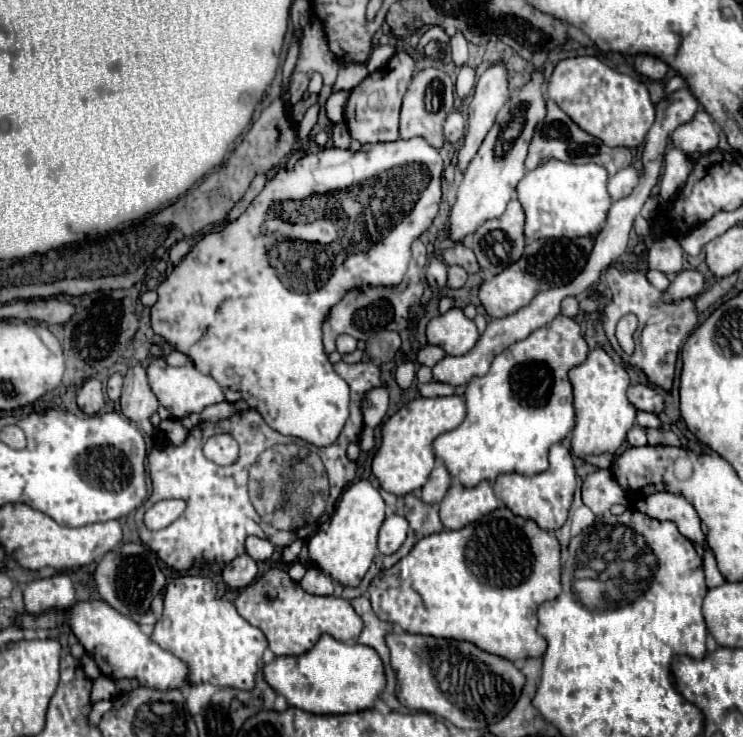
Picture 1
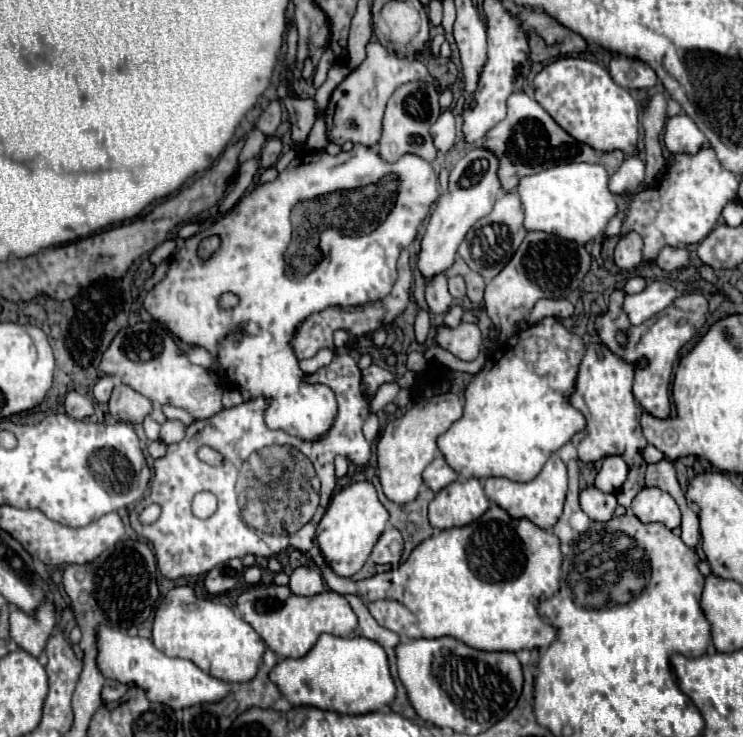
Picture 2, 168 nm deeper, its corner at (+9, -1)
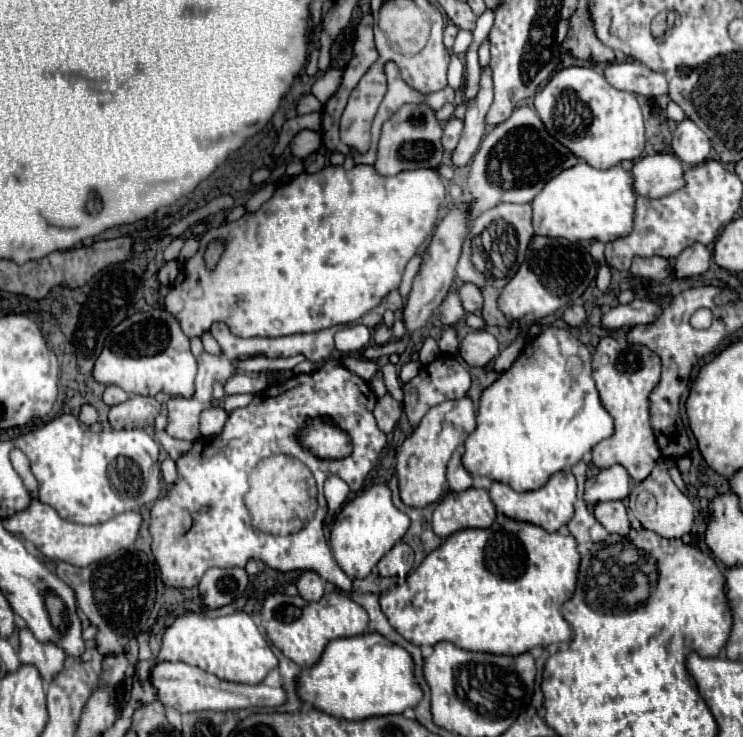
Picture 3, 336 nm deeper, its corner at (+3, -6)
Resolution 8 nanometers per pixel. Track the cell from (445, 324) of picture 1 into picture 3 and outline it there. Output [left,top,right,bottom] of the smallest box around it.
[460,330,498,368]

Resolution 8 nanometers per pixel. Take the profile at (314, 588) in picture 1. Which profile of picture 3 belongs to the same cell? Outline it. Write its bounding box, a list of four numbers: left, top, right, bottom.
[296,572,324,602]

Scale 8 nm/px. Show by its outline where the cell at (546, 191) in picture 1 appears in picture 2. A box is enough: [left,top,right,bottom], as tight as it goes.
[518,163,618,245]

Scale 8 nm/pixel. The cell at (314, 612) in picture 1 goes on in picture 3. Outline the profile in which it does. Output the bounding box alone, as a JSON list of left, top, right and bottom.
[260,592,368,668]

